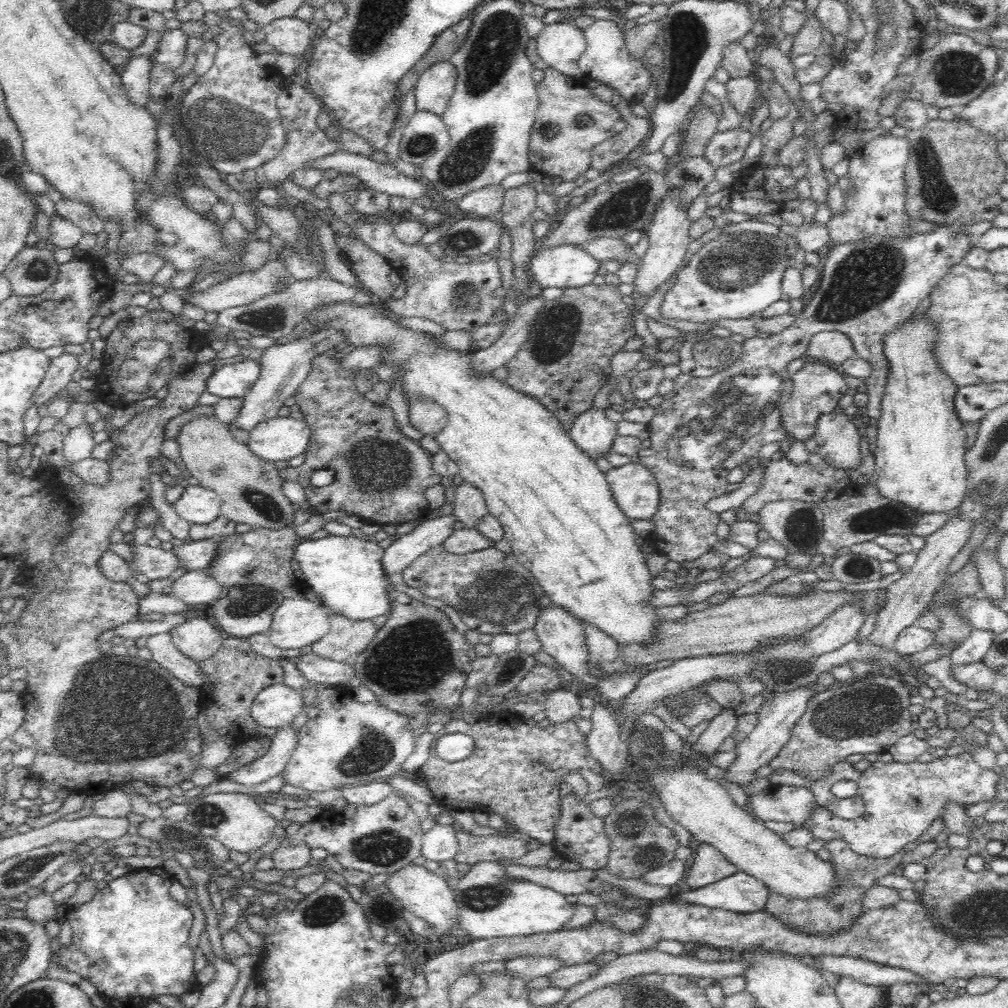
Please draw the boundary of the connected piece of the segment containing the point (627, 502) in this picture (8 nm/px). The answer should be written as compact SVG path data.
M628 463L605 472L615 503L630 520L649 520L659 504L655 476L642 463Z

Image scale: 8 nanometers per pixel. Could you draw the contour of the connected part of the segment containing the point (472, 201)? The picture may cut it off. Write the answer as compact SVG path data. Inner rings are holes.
M501 184L486 186L482 190L472 191L459 200L460 212L466 212L475 218L492 218L502 207L505 189Z

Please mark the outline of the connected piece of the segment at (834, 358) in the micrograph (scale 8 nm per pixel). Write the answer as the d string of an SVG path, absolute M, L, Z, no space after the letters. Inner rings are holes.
M838 331L819 332L810 341L804 358L815 362L827 362L835 367L856 356L852 341Z

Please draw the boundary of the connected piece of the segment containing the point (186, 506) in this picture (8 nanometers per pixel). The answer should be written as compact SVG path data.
M189 485L173 504L180 518L193 525L208 524L220 516L221 502L213 490L200 485Z

